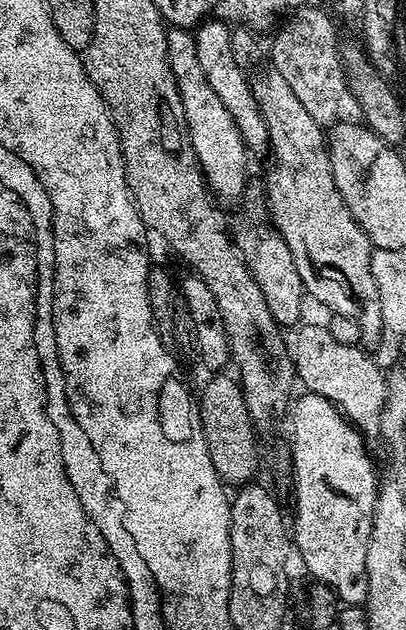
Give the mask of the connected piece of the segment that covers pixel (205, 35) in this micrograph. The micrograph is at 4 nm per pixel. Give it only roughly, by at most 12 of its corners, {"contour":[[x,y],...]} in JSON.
{"contour":[[232,25],[194,29],[197,62],[248,153],[270,149],[265,114],[233,54]]}

